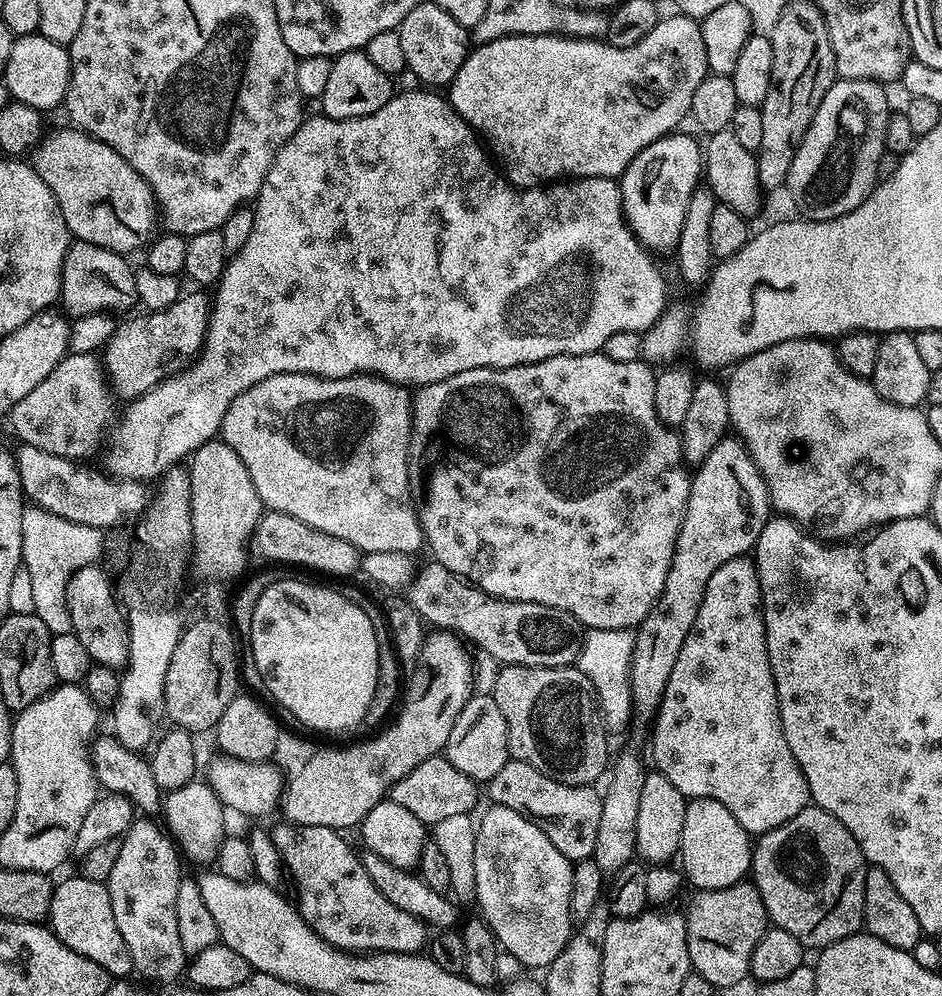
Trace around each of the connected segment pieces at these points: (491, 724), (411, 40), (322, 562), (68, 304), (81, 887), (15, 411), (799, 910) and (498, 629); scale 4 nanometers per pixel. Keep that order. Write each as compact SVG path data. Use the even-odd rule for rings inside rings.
M473 694L462 706L462 714L454 722L450 730L448 760L454 767L477 782L487 782L502 770L504 763L510 759L508 755L508 731L506 718L502 718L502 710L498 710L498 702L492 700L491 695Z
M421 2L414 6L414 10L410 10L410 14L406 14L398 31L402 38L408 69L415 74L417 81L424 86L451 85L470 51L469 29L454 22L454 18L450 18L450 14L442 10L442 6Z
M265 511L250 537L250 544L253 549L256 547L258 555L268 560L277 560L280 564L301 564L316 572L329 572L332 576L348 576L358 568L358 550L354 545L342 538L334 538L334 534L314 530L290 514Z
M73 239L66 250L60 275L60 300L63 311L69 317L75 318L102 311L120 314L123 308L135 305L136 274L133 265L128 265L124 260L127 259L119 252L111 252L85 240Z
M73 874L69 880L55 885L52 890L50 910L46 917L52 933L57 936L74 954L82 954L90 958L90 962L98 962L108 971L109 977L124 978L133 971L130 950L123 941L122 933L114 918L107 884L90 882L90 878Z
M72 352L64 357L22 402L12 407L10 421L17 441L38 446L46 454L58 454L67 460L87 461L100 448L104 431L117 419L116 400L110 376L96 354ZM112 394L114 397L112 397ZM113 419L113 422L112 422Z
M809 806L803 808L790 822L764 833L752 850L751 883L755 884L766 906L769 921L775 927L794 934L805 950L819 950L847 936L857 935L864 923L864 887L869 865L862 850L842 822L826 810Z
M429 562L425 568L423 565L408 585L406 597L421 619L433 629L453 633L465 641L468 639L486 655L500 660L501 665L562 668L571 665L578 655L577 629L572 617L562 610L535 604L533 600L518 602L488 596L441 564Z

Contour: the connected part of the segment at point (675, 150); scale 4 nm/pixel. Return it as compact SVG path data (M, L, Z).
M677 130L646 146L646 150L642 150L642 154L630 162L618 180L624 203L624 219L641 243L652 250L671 249L680 239L686 206L690 206L690 198L702 180L701 141L696 141L692 136L683 136L682 133Z

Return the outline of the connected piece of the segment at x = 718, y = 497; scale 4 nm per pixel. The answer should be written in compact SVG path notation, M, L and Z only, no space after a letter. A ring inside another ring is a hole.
M725 436L710 454L697 465L692 476L690 496L687 499L686 514L682 526L679 527L678 540L675 542L674 558L671 559L670 571L666 576L663 594L650 610L650 614L636 629L634 638L634 654L631 658L631 694L633 703L637 706L657 707L665 694L666 682L678 651L682 648L685 636L693 628L694 619L702 604L706 584L710 575L728 561L745 556L755 549L761 536L762 528L771 519L772 507L769 498L769 488L764 476L753 462L743 441L734 436Z

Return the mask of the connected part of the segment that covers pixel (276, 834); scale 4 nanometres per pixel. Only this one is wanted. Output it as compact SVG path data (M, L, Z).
M326 826L283 827L271 829L272 841L280 852L287 875L292 875L296 883L295 907L325 943L351 954L420 954L425 951L430 940L429 926L382 896L370 880L370 874L366 874L357 849L352 849L337 829Z

